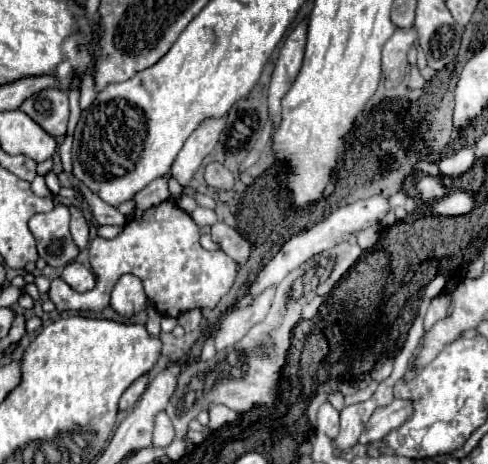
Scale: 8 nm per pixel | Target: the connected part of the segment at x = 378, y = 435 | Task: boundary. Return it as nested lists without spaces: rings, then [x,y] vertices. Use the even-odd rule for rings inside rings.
[[[392,400],[388,406],[380,406],[374,410],[368,420],[366,430],[360,436],[360,444],[372,444],[382,440],[390,430],[396,430],[402,422],[410,418],[410,402]]]

